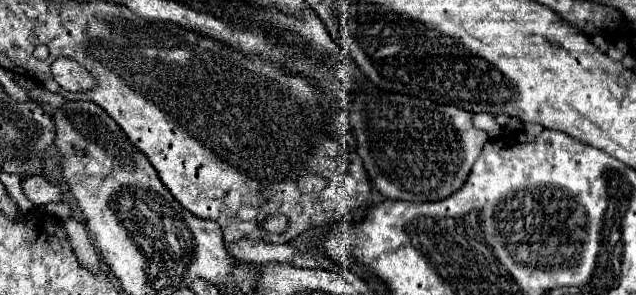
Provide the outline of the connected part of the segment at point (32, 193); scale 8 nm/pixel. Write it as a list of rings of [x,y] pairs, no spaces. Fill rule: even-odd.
[[[26,177],[26,181],[22,179],[22,191],[34,205],[62,201],[62,191],[52,185],[46,177]]]

